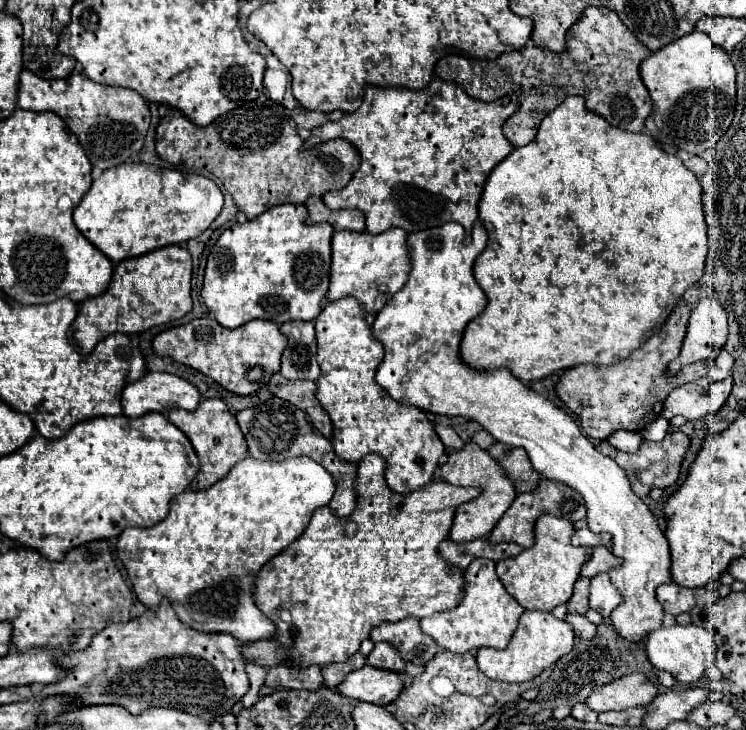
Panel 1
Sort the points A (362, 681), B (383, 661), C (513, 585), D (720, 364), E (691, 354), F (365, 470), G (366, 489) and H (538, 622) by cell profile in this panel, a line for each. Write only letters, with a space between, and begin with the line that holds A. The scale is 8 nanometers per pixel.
A
B
C
D
E
F G
H

